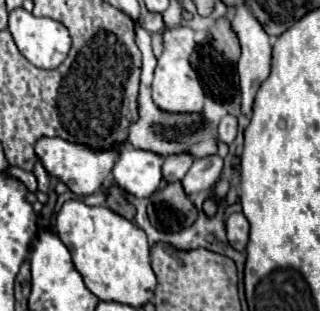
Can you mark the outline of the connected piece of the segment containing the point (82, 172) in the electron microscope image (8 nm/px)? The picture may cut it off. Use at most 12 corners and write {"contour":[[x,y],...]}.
{"contour":[[62,138],[34,146],[44,170],[76,196],[110,176],[114,150],[96,152]]}

